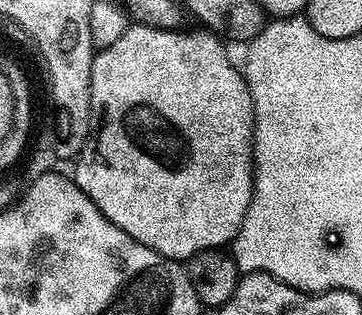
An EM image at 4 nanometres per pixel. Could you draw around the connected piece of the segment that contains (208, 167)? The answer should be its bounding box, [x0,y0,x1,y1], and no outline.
[71,25,255,261]

